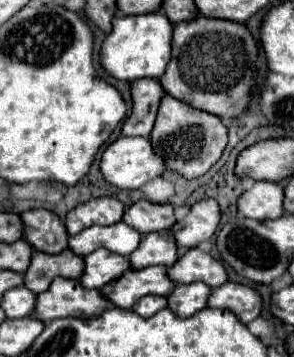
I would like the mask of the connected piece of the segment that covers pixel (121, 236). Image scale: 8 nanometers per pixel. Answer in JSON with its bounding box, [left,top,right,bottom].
[67,221,141,257]

